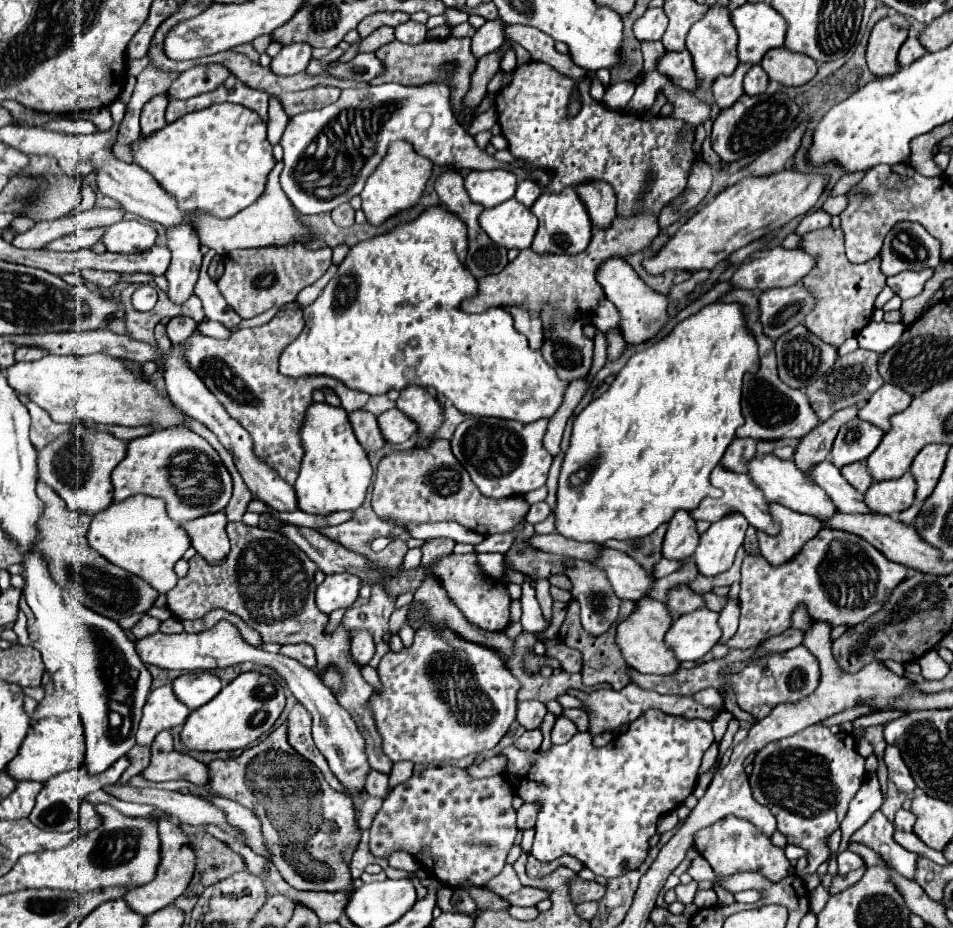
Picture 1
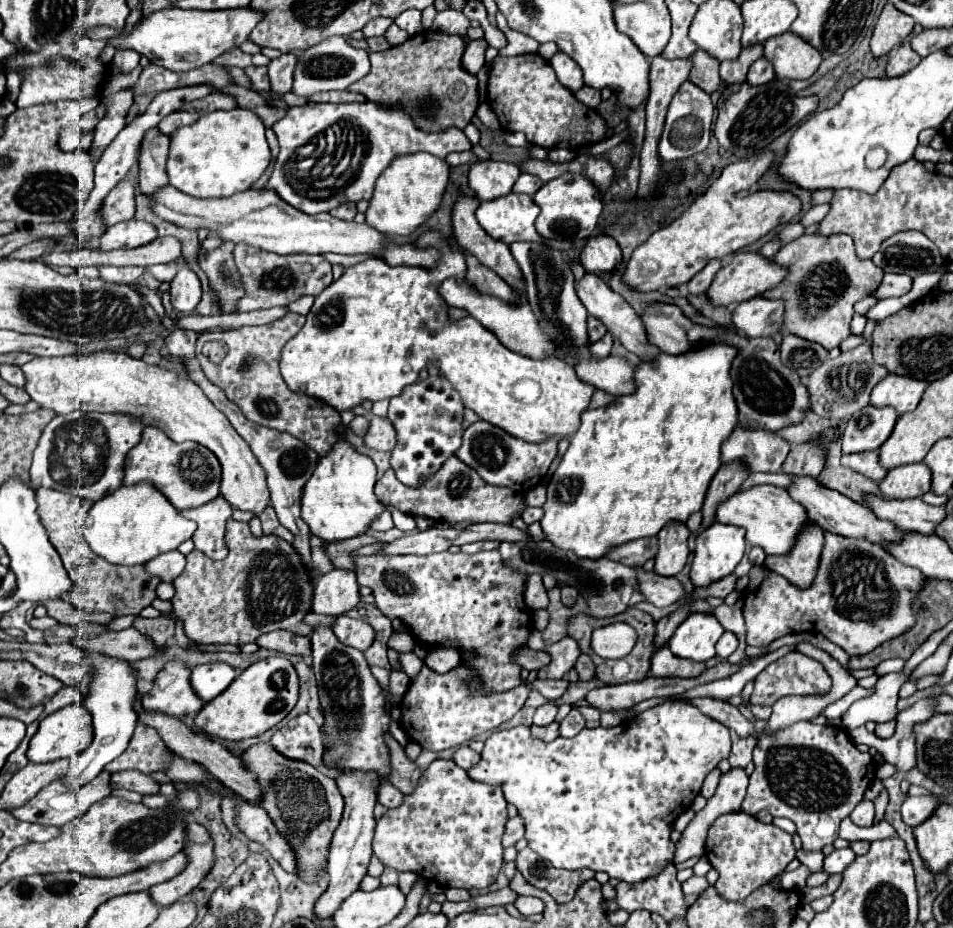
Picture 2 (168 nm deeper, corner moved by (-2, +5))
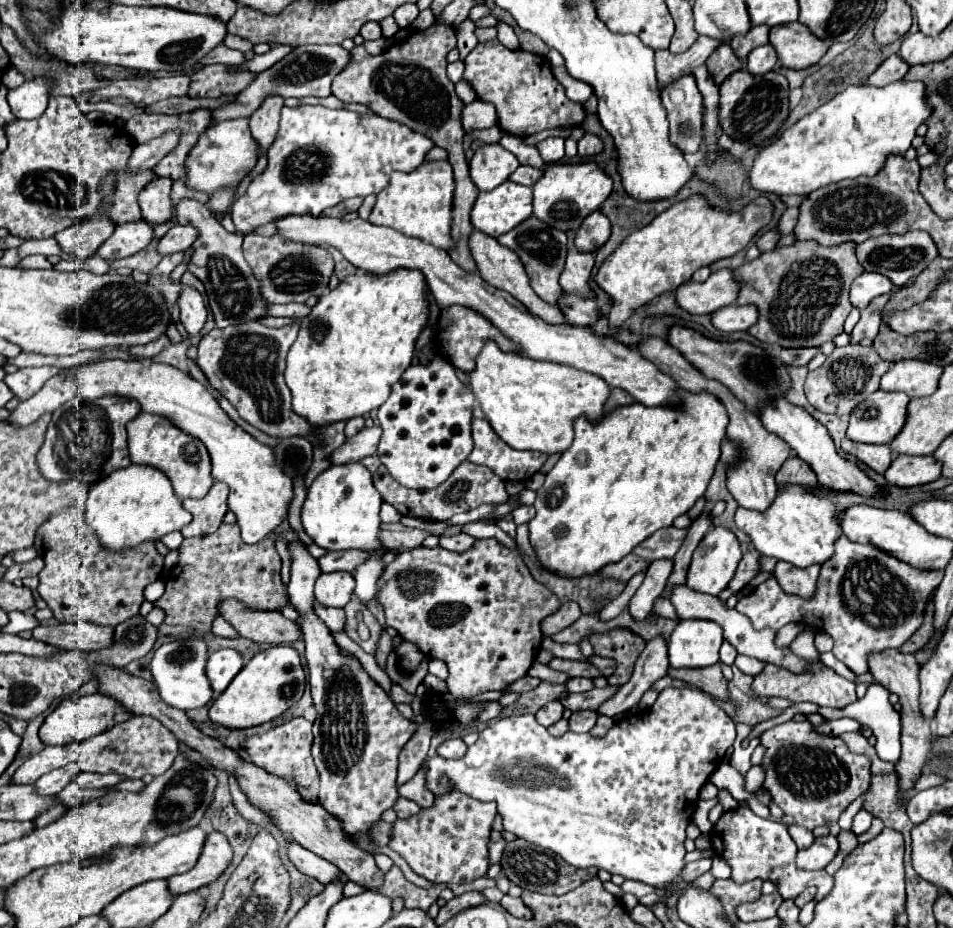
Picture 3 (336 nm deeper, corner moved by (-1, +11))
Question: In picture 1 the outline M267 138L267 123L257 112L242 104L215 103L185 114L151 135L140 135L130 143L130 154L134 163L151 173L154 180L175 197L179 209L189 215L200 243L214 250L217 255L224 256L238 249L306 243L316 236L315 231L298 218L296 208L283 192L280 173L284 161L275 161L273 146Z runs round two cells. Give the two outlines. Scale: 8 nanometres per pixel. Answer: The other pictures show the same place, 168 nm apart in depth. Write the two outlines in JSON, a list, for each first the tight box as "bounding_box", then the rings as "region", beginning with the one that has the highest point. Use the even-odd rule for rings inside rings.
[{"bounding_box":[130,103,278,219],"region":[[[215,103],[208,108],[185,114],[151,135],[140,135],[130,143],[130,154],[134,163],[151,173],[154,180],[175,197],[183,213],[189,215],[202,211],[225,219],[248,208],[263,194],[269,173],[278,163],[273,158],[273,146],[267,138],[267,123],[257,112],[242,104]]]},{"bounding_box":[188,160,316,256],"region":[[[280,160],[273,171],[269,173],[268,184],[258,200],[231,218],[220,219],[202,211],[189,214],[188,217],[193,227],[196,228],[200,243],[214,250],[217,255],[224,256],[224,254],[238,249],[284,247],[290,246],[291,243],[306,243],[312,240],[316,236],[315,231],[305,226],[298,218],[295,214],[296,208],[287,199],[280,186],[280,173],[283,168],[284,161]]]}]

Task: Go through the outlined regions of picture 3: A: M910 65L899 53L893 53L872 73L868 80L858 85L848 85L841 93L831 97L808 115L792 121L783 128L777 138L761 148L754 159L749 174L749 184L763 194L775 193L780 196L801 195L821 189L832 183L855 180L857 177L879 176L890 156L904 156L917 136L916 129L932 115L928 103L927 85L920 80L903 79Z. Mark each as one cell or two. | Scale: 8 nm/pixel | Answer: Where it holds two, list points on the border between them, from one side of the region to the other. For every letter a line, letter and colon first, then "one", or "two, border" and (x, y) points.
A: two, border (902, 79), (899, 78), (883, 86), (865, 83)

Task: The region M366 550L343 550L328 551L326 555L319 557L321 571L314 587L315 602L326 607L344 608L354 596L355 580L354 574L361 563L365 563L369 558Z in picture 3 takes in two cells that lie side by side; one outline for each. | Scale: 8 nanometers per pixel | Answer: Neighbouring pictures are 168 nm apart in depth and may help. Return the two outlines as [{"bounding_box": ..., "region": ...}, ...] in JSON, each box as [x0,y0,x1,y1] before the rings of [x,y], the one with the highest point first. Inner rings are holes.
[{"bounding_box":[317,550,370,574],"region":[[[366,550],[328,551],[326,555],[319,557],[317,561],[319,561],[323,572],[348,571],[355,574],[358,566],[365,563],[369,556],[370,554]]]},{"bounding_box":[315,571,354,608],"region":[[[348,571],[323,572],[315,583],[315,602],[326,607],[344,608],[353,598],[354,588],[354,574]]]}]

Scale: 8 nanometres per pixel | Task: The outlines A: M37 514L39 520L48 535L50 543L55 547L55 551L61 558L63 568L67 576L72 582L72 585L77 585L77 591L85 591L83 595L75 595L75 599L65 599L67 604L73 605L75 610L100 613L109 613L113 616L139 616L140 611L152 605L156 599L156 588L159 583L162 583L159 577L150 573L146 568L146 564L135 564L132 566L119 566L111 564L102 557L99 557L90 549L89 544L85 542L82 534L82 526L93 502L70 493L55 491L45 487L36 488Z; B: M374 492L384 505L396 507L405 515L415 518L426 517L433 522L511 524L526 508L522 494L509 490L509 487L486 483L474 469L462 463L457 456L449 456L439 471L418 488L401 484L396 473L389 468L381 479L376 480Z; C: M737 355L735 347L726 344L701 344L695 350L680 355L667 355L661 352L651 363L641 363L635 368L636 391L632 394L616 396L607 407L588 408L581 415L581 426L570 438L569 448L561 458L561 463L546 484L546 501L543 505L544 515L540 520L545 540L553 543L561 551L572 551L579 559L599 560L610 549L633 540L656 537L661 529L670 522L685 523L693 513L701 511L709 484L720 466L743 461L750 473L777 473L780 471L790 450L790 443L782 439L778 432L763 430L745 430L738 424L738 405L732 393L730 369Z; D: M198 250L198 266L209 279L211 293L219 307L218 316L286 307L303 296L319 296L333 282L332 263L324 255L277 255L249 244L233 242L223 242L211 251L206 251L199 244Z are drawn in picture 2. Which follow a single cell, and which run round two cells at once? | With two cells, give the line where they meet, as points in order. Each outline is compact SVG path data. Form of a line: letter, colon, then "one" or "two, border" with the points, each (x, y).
A: one
B: one
C: two, border (737, 423), (720, 445), (720, 463), (722, 465)
D: two, border (235, 244), (233, 259), (245, 291), (237, 302), (238, 311)

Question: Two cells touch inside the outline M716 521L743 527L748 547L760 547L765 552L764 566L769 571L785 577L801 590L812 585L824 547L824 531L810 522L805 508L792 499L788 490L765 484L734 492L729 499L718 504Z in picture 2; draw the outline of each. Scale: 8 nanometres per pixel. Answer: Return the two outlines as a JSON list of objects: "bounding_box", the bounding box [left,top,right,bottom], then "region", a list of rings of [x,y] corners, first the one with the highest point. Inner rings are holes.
[{"bounding_box":[716,484,811,556],"region":[[[770,484],[756,485],[747,491],[734,492],[729,499],[718,504],[716,521],[743,527],[748,547],[760,547],[766,556],[787,555],[792,551],[799,533],[811,523],[805,508],[792,499],[788,490]]]},{"bounding_box":[764,523,824,590],"region":[[[810,523],[797,536],[792,551],[783,556],[767,556],[764,566],[803,590],[817,576],[823,547],[824,531]]]}]

